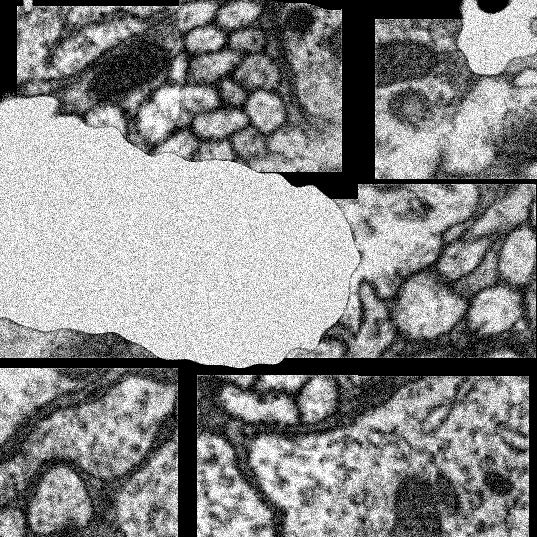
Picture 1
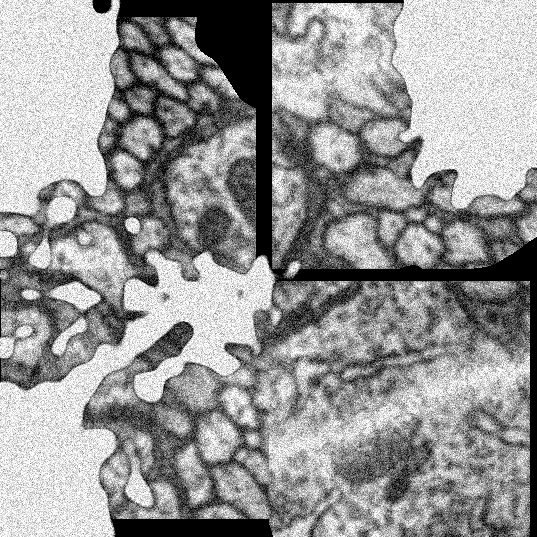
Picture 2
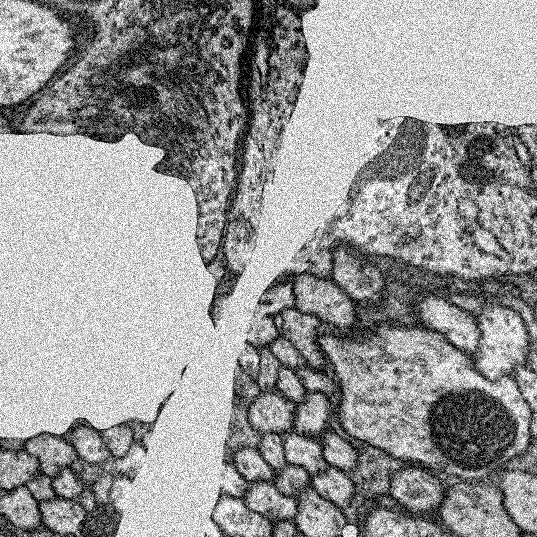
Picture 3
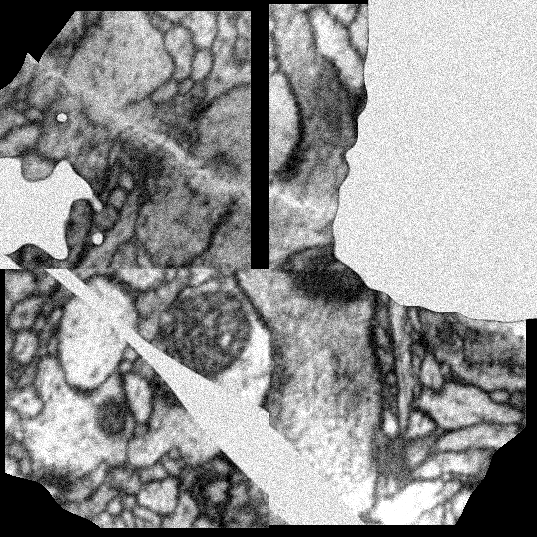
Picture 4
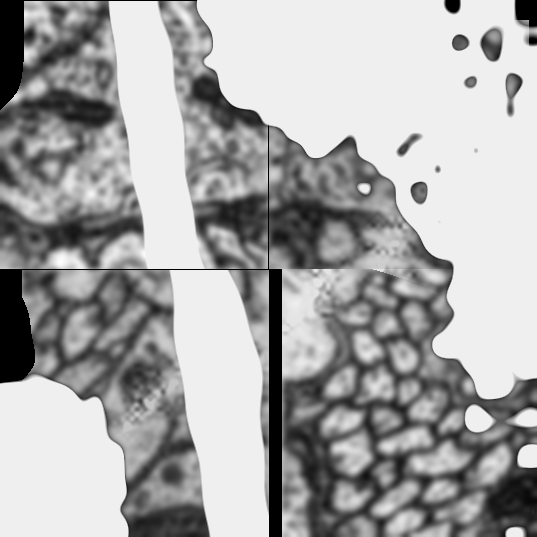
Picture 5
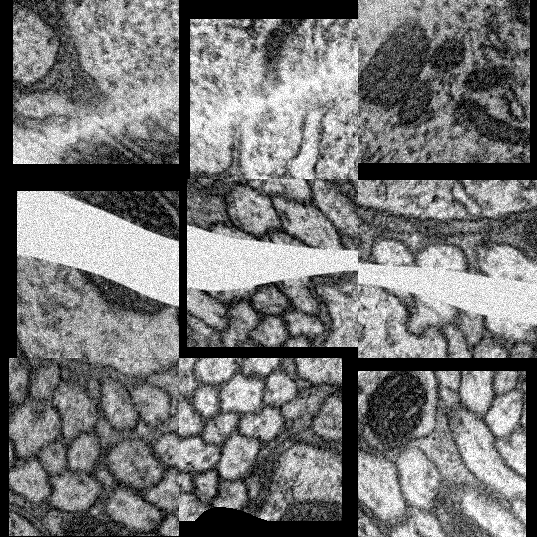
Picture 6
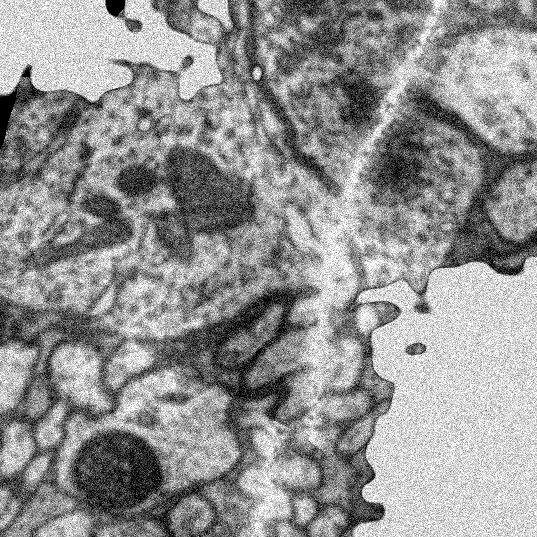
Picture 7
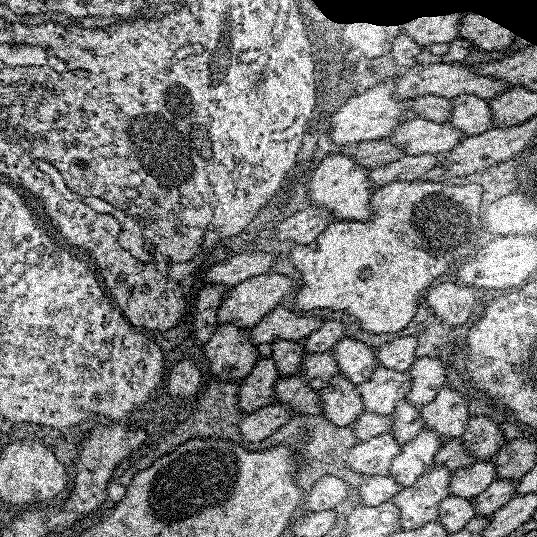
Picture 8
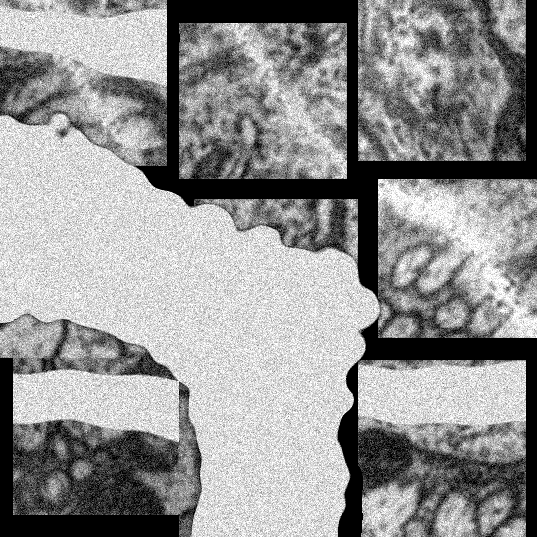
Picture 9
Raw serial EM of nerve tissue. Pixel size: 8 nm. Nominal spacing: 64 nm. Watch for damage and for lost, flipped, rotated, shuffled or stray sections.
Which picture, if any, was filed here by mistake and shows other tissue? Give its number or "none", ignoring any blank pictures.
4

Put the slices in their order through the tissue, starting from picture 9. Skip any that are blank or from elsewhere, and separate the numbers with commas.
9, 3, 7, 6, 8, 5, 2, 1

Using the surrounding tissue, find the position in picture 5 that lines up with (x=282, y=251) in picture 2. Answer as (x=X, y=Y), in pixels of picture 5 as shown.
(x=42, y=186)

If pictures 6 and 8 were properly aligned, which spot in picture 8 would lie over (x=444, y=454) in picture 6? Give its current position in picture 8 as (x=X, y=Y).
(x=503, y=174)

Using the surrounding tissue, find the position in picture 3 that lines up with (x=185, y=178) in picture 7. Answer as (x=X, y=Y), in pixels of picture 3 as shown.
(x=421, y=126)

